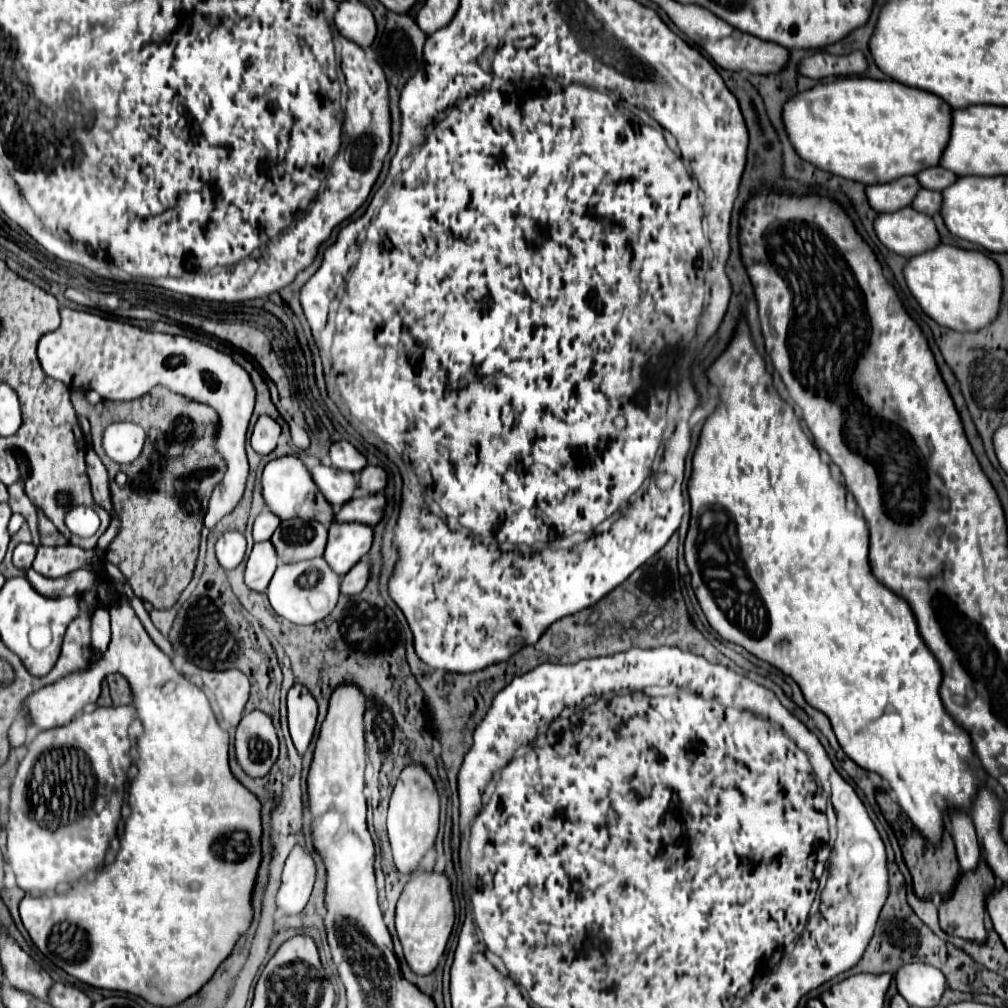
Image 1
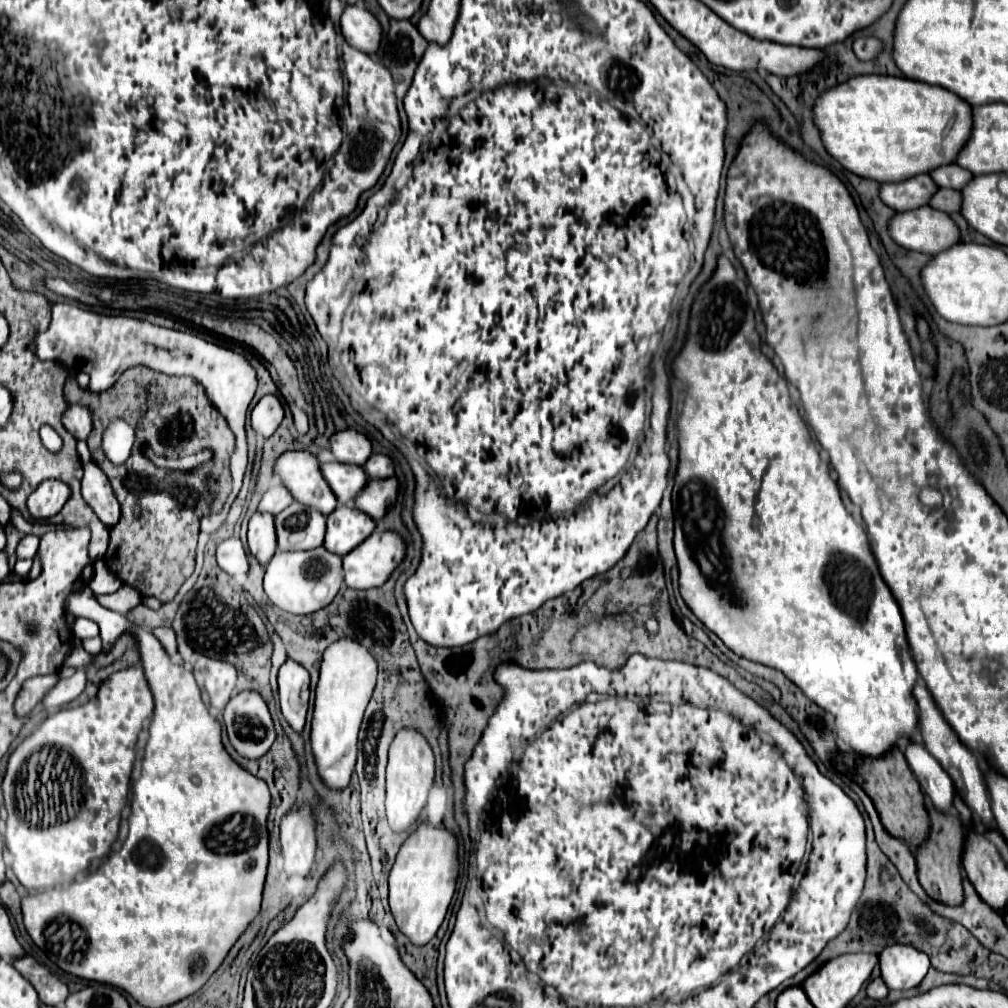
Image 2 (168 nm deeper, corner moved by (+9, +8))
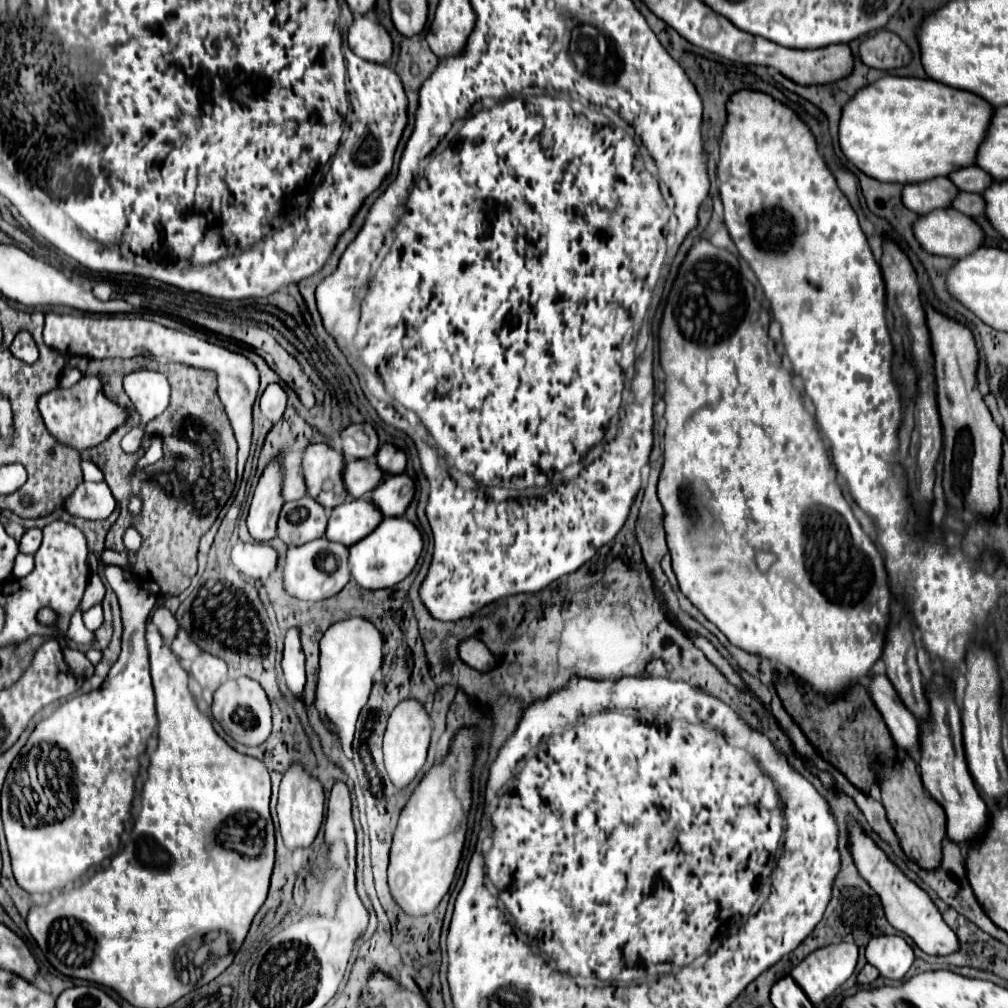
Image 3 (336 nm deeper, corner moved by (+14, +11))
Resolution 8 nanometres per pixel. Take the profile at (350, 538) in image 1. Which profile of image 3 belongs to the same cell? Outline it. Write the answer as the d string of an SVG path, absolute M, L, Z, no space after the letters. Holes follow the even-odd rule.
M364 499L344 501L330 513L326 539L350 547L368 533L372 533L380 519L382 513L376 513L376 509L372 509L372 505L368 505L368 501Z

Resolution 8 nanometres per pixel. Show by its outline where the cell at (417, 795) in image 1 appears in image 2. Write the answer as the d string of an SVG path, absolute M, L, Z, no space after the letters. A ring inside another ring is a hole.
M401 728L389 746L387 764L387 820L397 832L413 828L427 802L427 794L433 784L435 756L427 738L415 728Z

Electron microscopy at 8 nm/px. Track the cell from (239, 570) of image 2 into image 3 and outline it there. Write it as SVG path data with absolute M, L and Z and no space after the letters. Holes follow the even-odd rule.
M238 541L230 551L230 563L246 577L266 579L276 569L276 551L264 543L252 545Z

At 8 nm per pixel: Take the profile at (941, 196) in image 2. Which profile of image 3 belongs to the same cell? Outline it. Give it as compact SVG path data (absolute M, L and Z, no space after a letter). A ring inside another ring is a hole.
M960 191L956 195L956 199L952 201L952 209L968 215L968 217L976 217L976 215L984 215L984 201L978 193L966 193Z

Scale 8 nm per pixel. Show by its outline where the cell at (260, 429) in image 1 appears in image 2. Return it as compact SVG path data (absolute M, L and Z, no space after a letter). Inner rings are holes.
M267 394L257 402L257 406L251 412L253 430L257 434L269 438L279 428L283 416L285 416L285 410L283 410L281 400L275 394Z

